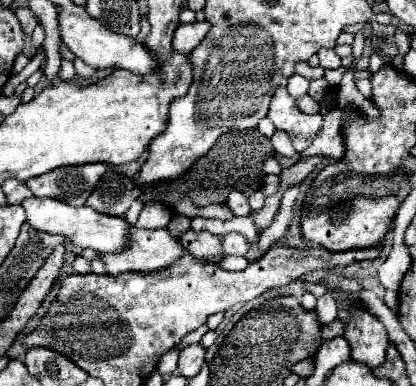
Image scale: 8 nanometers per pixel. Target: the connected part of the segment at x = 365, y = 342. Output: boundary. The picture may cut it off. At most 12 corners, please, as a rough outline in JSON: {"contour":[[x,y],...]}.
{"contour":[[352,310],[344,338],[352,360],[382,366],[386,328],[368,310]]}

